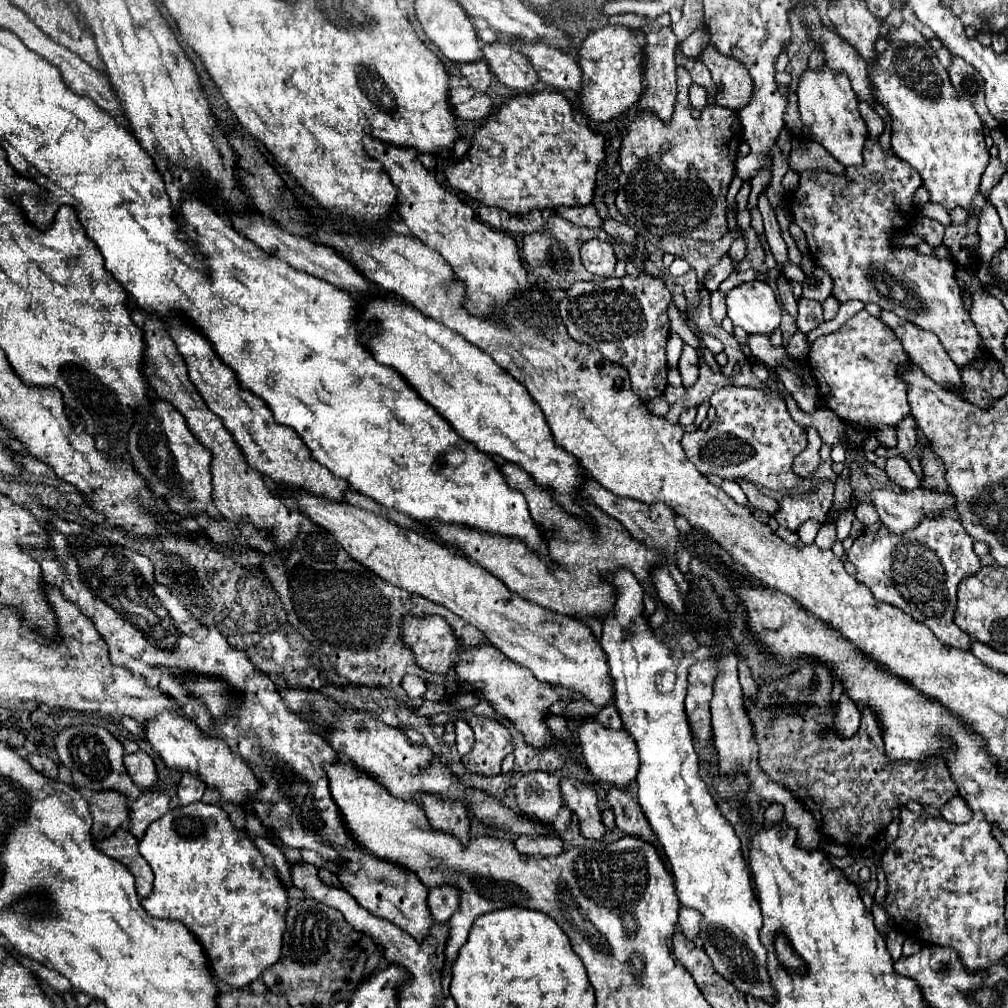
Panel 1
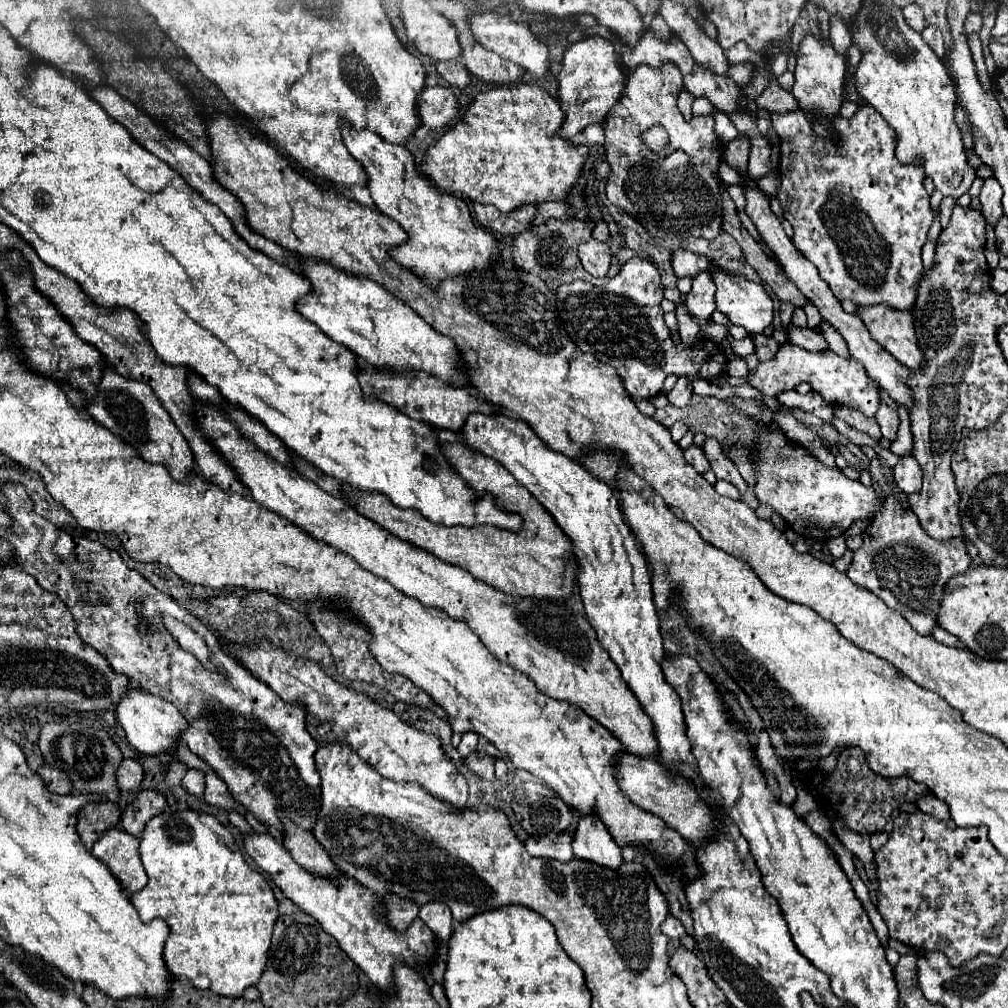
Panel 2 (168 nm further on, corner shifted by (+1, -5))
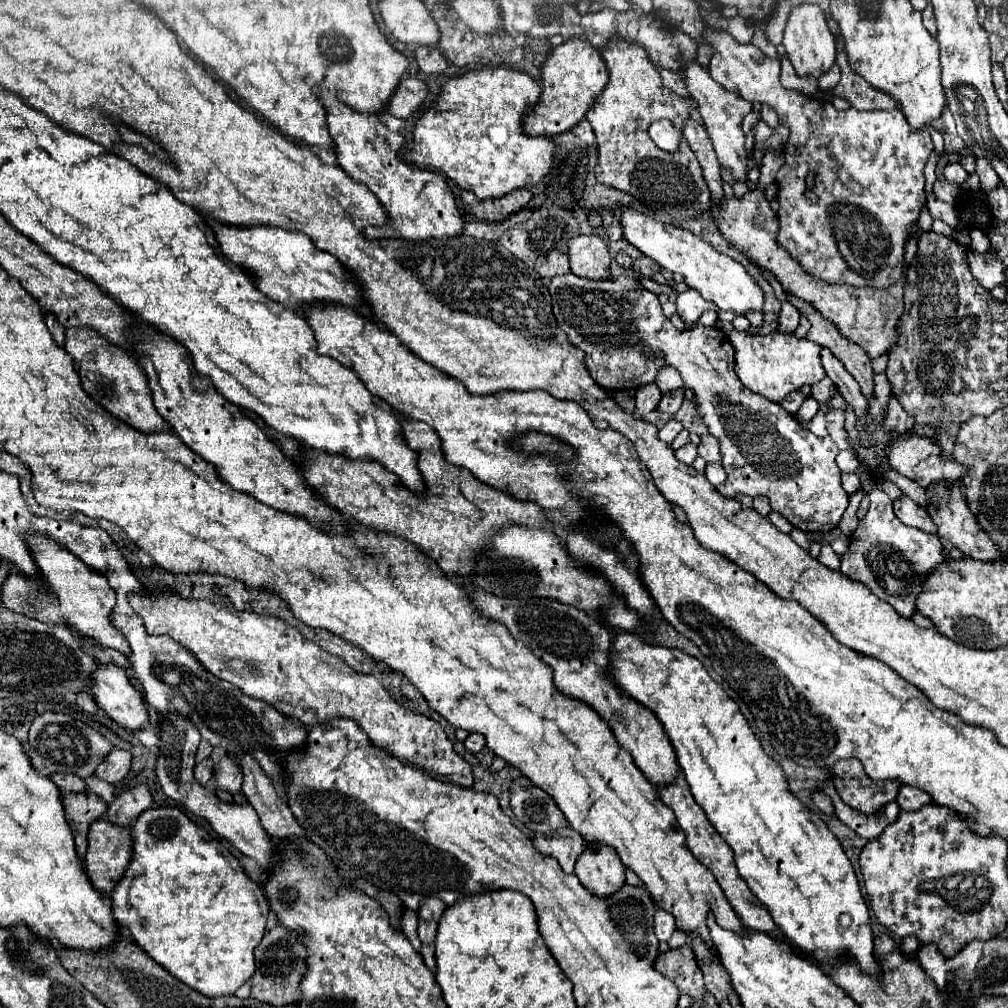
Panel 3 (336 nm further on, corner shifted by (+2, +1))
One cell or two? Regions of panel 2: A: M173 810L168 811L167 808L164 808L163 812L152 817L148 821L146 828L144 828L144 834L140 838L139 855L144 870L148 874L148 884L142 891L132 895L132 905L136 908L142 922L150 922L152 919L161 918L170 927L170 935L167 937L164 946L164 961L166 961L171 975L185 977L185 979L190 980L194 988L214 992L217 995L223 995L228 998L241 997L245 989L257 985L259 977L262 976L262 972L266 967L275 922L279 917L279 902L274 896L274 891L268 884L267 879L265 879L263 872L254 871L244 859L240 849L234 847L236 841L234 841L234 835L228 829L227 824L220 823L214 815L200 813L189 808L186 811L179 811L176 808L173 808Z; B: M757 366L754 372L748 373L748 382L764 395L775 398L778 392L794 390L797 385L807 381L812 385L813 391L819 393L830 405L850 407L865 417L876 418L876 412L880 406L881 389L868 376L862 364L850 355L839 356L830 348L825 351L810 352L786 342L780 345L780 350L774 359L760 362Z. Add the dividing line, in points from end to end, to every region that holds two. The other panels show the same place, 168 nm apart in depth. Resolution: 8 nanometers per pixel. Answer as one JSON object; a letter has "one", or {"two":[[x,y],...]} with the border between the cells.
{"A":"one","B":"one"}

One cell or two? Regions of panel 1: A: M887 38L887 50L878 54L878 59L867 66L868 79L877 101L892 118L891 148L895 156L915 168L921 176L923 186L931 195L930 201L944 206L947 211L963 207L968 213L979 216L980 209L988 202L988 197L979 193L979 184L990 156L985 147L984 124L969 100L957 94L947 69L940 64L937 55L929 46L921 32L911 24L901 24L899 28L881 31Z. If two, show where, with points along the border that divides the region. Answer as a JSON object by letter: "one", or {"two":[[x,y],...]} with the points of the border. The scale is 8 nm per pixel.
{"A":"one"}

